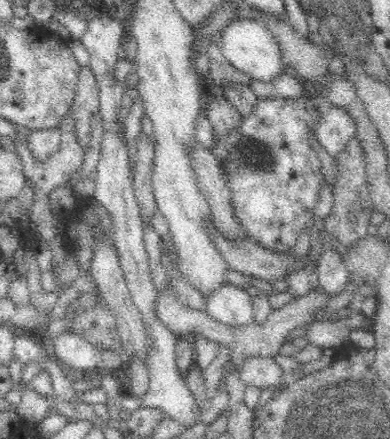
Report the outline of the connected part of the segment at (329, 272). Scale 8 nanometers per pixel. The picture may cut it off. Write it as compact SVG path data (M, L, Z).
M324 247L319 256L318 288L329 297L343 293L350 283L348 271L342 265L342 259L334 247Z

